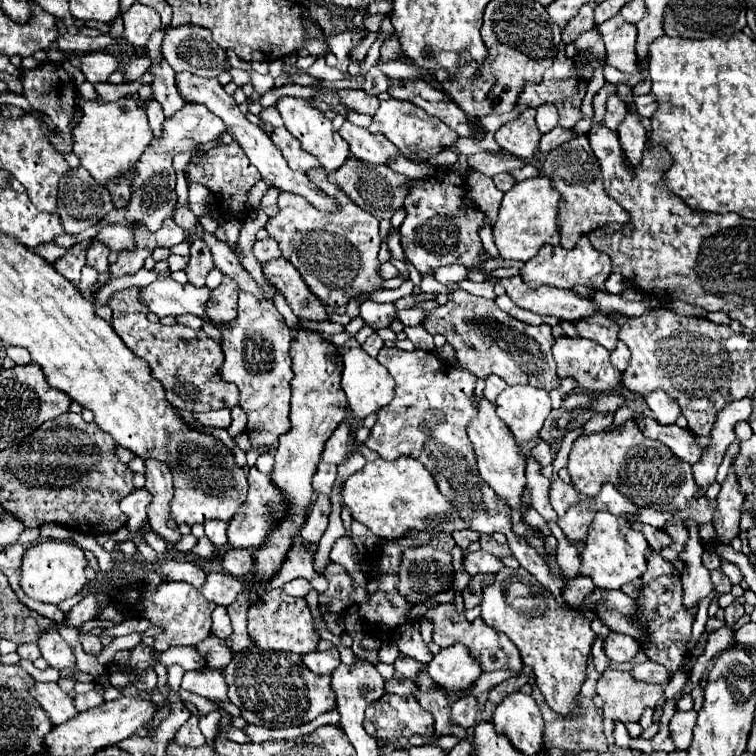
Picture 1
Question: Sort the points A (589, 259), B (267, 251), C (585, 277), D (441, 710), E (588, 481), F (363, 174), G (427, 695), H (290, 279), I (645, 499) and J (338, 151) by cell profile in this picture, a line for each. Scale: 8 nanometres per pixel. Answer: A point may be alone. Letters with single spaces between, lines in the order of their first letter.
A C
B
D G
E I
F
H
J

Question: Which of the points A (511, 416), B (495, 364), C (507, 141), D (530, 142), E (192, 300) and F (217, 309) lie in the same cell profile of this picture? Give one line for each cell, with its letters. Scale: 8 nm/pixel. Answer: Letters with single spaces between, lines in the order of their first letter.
A
B
C D
E
F

